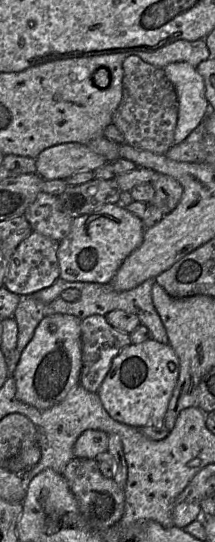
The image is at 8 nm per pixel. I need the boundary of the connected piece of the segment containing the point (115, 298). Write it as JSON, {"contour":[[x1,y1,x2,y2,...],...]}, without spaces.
{"contour":[[58,278,53,285,32,294,32,296,42,301,44,304,48,304,60,297,60,294,64,290,69,288,78,289,80,292,80,297,78,299,78,308,62,308,61,306,46,307,45,305,43,310,44,316,49,316,57,313,70,314,78,317,80,320,83,320,92,315,105,316,111,311,123,310,135,314,139,318,141,325,144,325,149,330,150,338,154,339,157,342,168,344,168,336,166,330,152,301,152,286,154,285,154,282,154,279,148,279,134,289,127,291,116,291,110,283,99,284,86,282,70,282,62,278]]}

